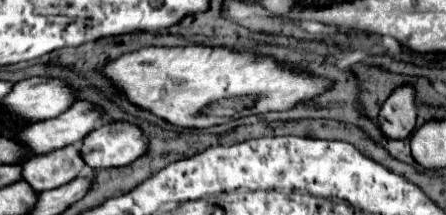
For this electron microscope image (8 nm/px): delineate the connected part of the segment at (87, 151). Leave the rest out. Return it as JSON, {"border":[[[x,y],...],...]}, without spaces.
{"border":[[[114,121],[86,135],[80,151],[86,165],[92,169],[122,167],[146,155],[148,141],[144,139],[144,131],[138,125]]]}

